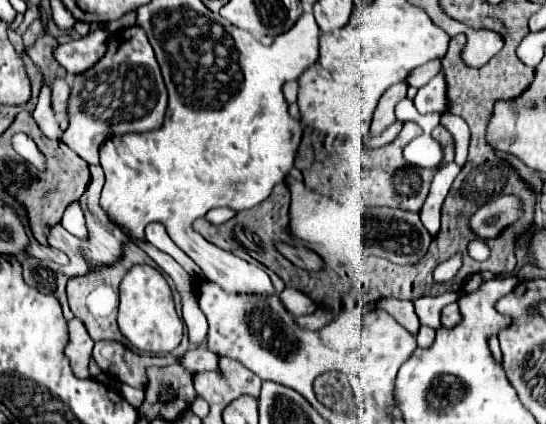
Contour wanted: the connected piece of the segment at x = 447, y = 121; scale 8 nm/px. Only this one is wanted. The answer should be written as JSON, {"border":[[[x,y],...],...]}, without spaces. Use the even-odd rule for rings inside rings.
{"border":[[[444,113],[440,123],[452,133],[454,141],[456,141],[456,163],[462,167],[466,163],[468,157],[468,141],[470,141],[470,129],[468,123],[452,113]]]}

